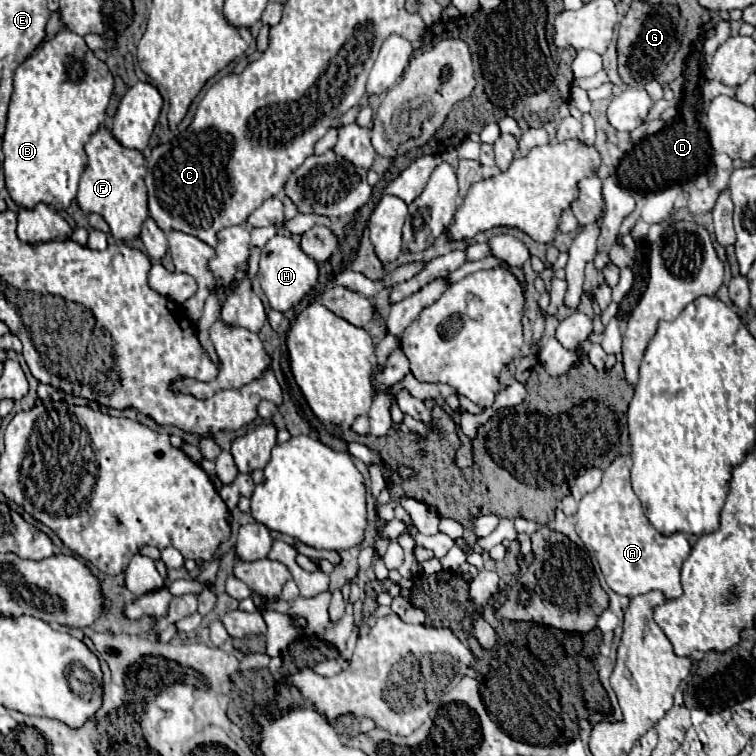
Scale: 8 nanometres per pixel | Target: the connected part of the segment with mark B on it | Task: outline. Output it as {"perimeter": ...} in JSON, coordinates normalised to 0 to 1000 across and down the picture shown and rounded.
{"perimeter":[[[86,38],[67,54],[60,54],[52,67],[22,89],[17,115],[9,171],[4,176],[9,253],[25,274],[41,276],[49,269],[62,269],[70,276],[89,276],[102,258],[102,245],[115,218],[112,189],[139,160],[139,147],[149,123],[149,99],[144,89],[123,73],[110,49]]]}

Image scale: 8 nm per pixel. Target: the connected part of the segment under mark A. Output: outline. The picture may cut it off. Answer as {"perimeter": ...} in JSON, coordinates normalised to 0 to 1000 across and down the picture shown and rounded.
{"perimeter":[[[835,602],[813,604],[813,610],[798,623],[795,642],[787,649],[771,655],[761,681],[763,705],[776,729],[787,731],[800,769],[813,784],[840,790],[869,779],[882,792],[893,792],[901,787],[898,755],[903,739],[914,729],[914,721],[903,705],[874,708],[866,697],[861,697],[843,655],[835,647],[835,615]]]}

